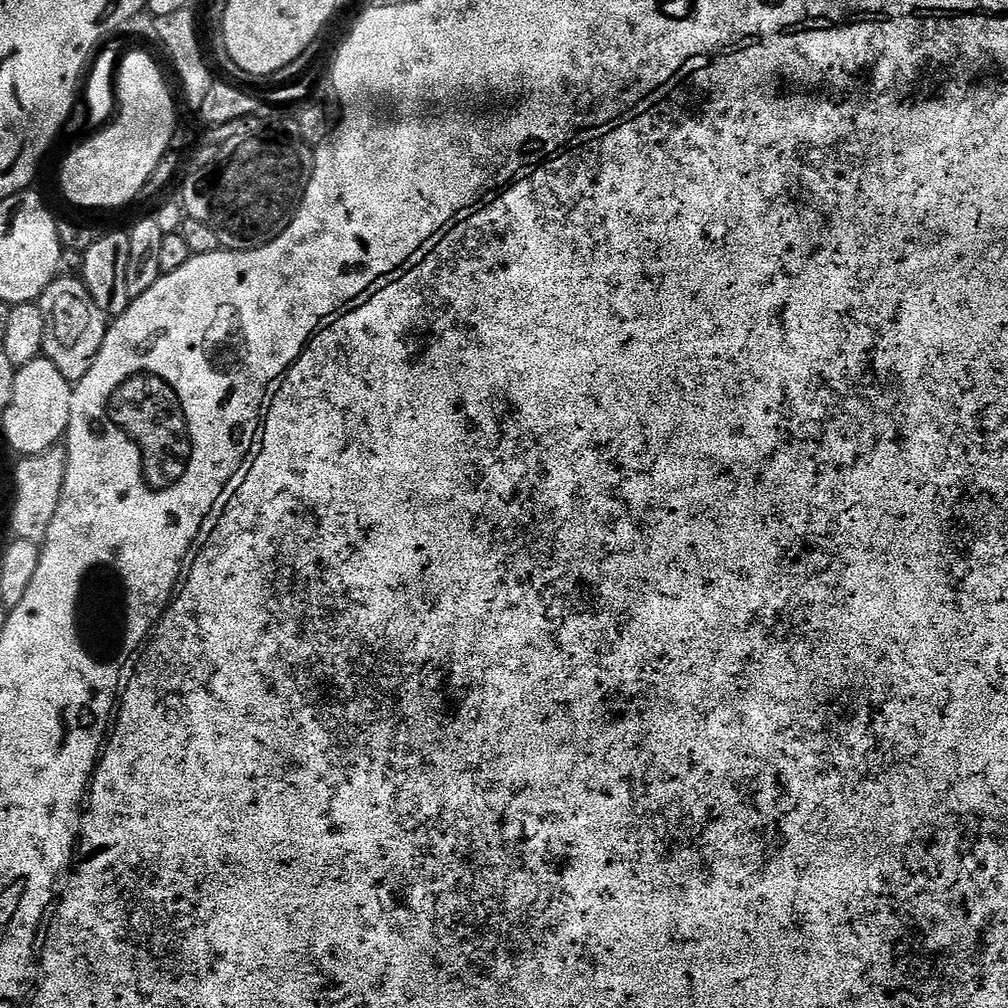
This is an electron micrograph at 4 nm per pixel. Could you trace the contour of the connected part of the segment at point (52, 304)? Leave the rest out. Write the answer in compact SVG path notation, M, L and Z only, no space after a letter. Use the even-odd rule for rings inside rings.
M80 278L53 280L51 286L40 295L38 303L42 310L42 318L46 322L43 355L64 376L83 376L88 371L88 366L94 362L106 338L109 317L105 316L102 310L98 310L90 290Z

